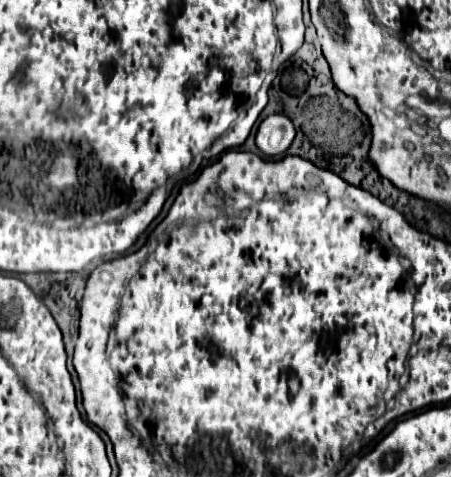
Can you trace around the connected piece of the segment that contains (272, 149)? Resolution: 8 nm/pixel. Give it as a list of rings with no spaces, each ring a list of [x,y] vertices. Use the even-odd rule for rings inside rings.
[[[272,114],[266,120],[262,120],[258,134],[256,134],[256,146],[266,154],[266,156],[278,156],[286,152],[294,140],[294,124],[290,118]]]

